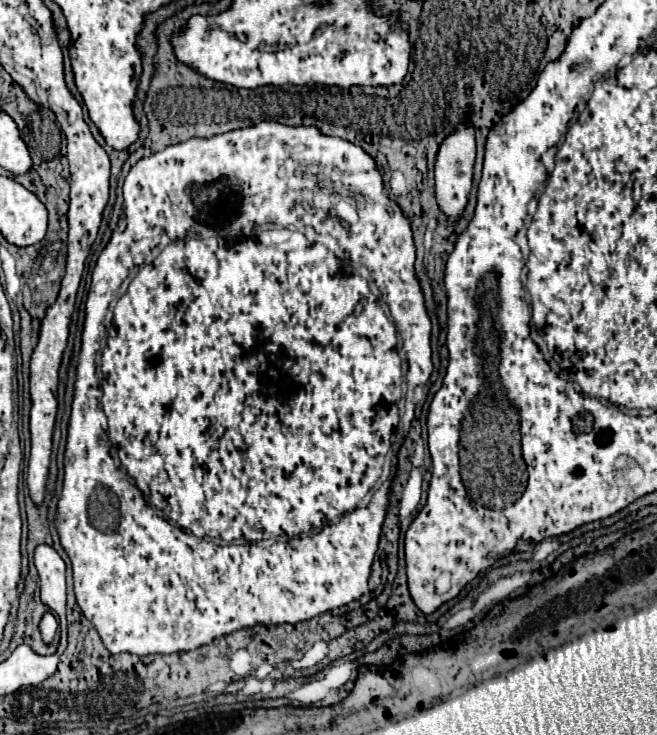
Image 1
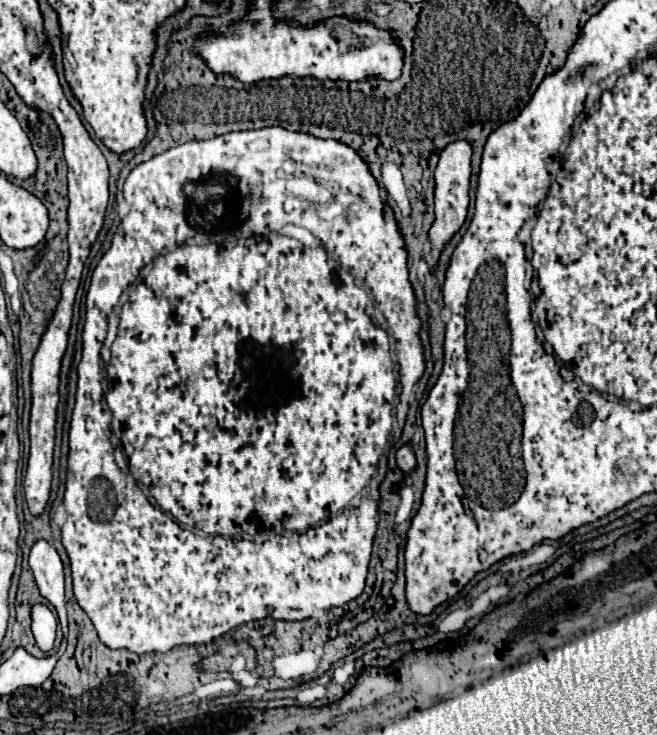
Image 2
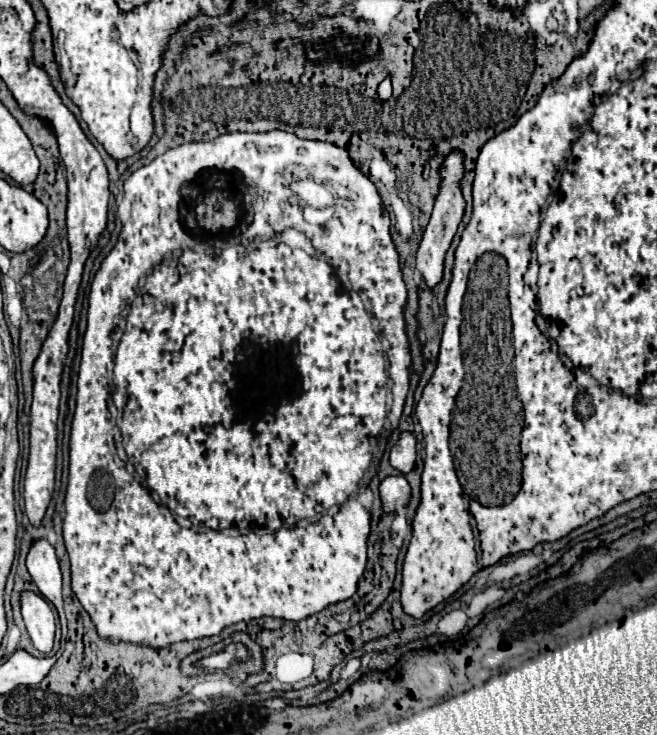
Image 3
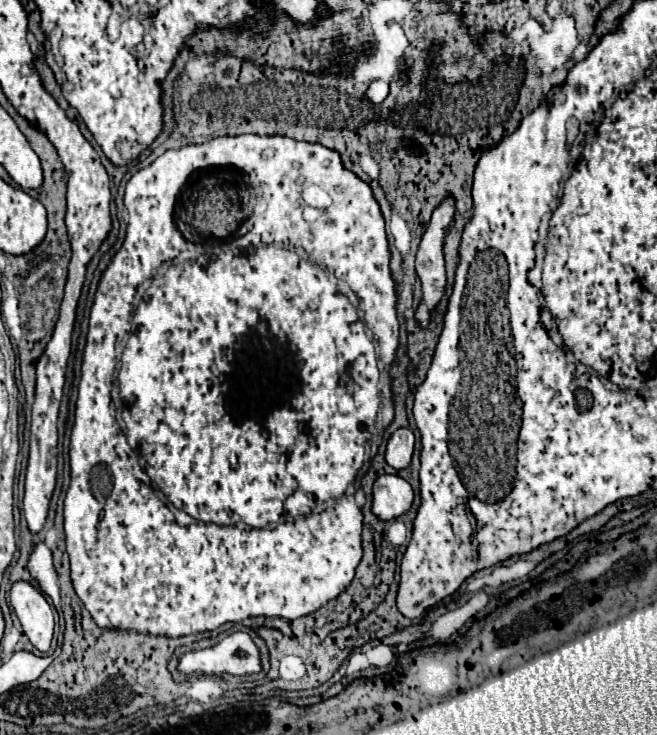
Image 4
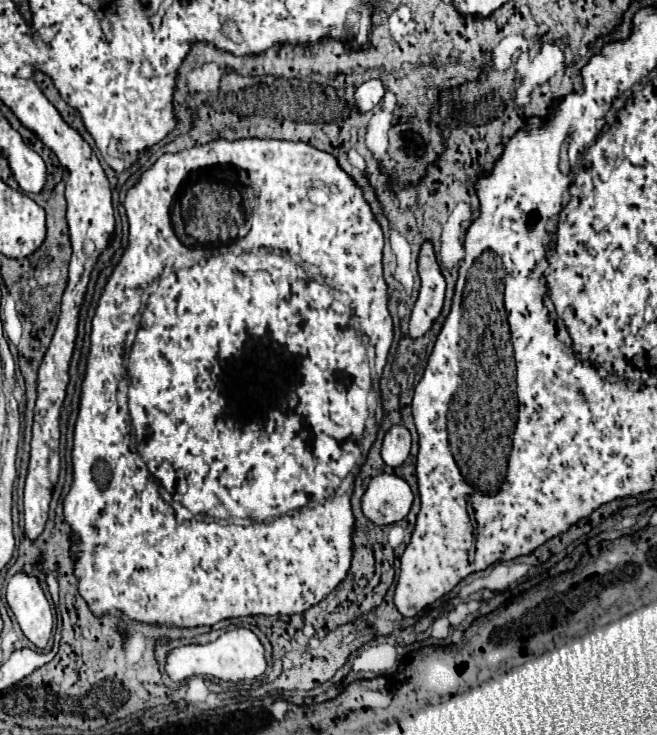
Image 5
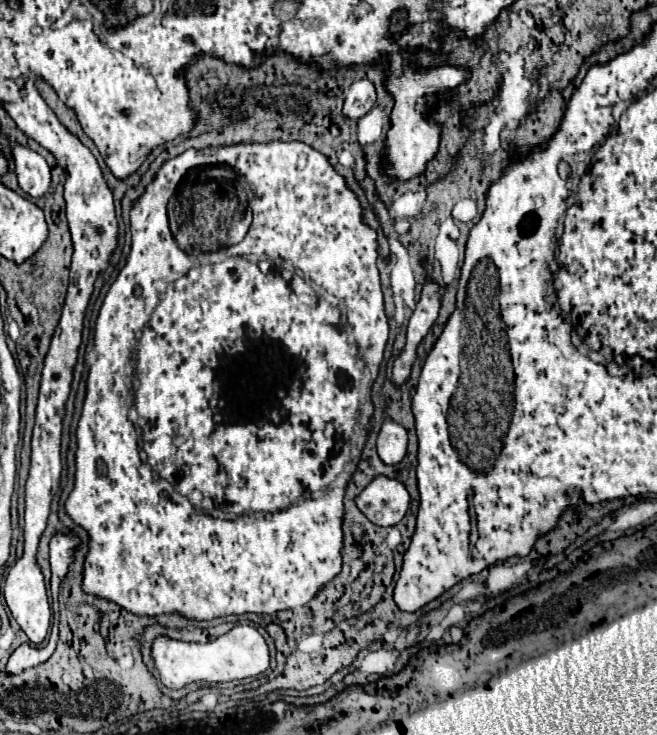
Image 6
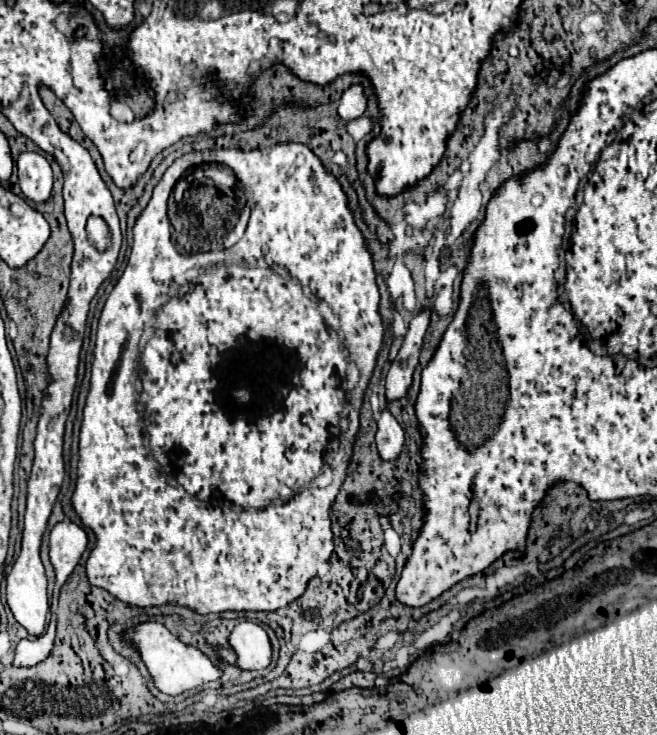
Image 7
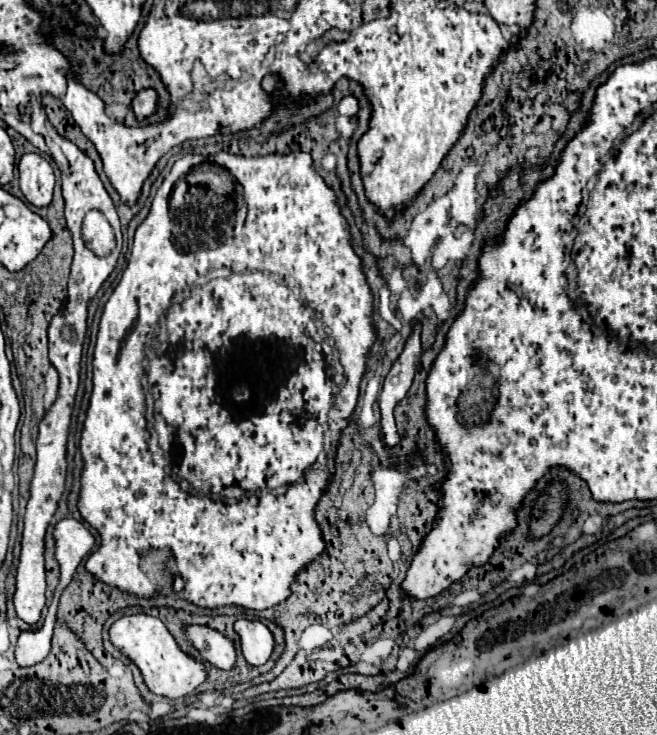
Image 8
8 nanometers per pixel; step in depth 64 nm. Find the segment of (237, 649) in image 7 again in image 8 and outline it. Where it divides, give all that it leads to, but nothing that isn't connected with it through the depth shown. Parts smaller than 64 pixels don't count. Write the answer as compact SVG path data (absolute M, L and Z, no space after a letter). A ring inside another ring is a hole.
M238 620L234 624L234 630L240 638L240 648L242 648L244 660L250 666L266 664L272 654L272 648L274 648L274 638L272 638L270 630L258 620Z

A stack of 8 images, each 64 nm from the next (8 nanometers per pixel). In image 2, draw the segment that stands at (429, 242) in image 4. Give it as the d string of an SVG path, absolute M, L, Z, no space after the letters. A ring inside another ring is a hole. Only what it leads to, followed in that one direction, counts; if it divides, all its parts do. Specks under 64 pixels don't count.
M454 140L440 152L440 162L434 171L434 211L435 220L430 228L430 254L426 256L426 262L430 270L434 270L440 250L446 246L446 242L454 236L454 232L464 224L466 210L468 210L468 188L470 188L470 174L472 174L472 144L468 140Z

